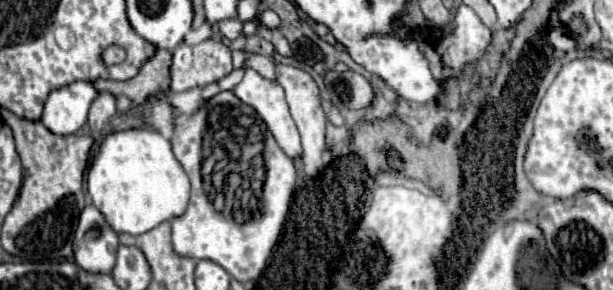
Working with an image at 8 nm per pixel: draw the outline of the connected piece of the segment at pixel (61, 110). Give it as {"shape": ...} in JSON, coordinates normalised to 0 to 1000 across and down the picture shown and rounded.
{"shape":[[[126,279],[113,300],[93,307],[80,328],[67,417],[90,466],[119,466],[139,431],[155,334],[158,314],[142,279]]]}

